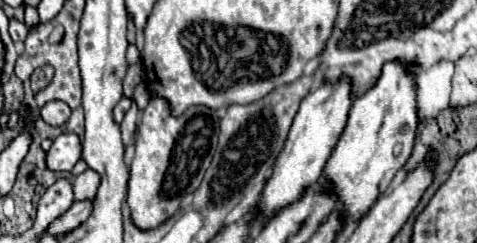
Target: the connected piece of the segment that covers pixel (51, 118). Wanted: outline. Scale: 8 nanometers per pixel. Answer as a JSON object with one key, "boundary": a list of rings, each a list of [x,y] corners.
{"boundary":[[[52,100],[52,102],[46,102],[40,108],[40,116],[50,126],[64,126],[68,122],[68,118],[70,118],[70,108],[68,108],[66,102]]]}

